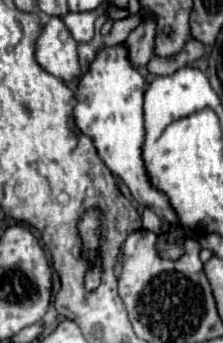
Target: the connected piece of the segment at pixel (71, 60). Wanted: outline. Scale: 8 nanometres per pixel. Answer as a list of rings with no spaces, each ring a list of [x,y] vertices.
[[[52,16],[42,24],[42,32],[36,42],[36,62],[60,80],[80,76],[76,40],[64,26],[62,18]]]

